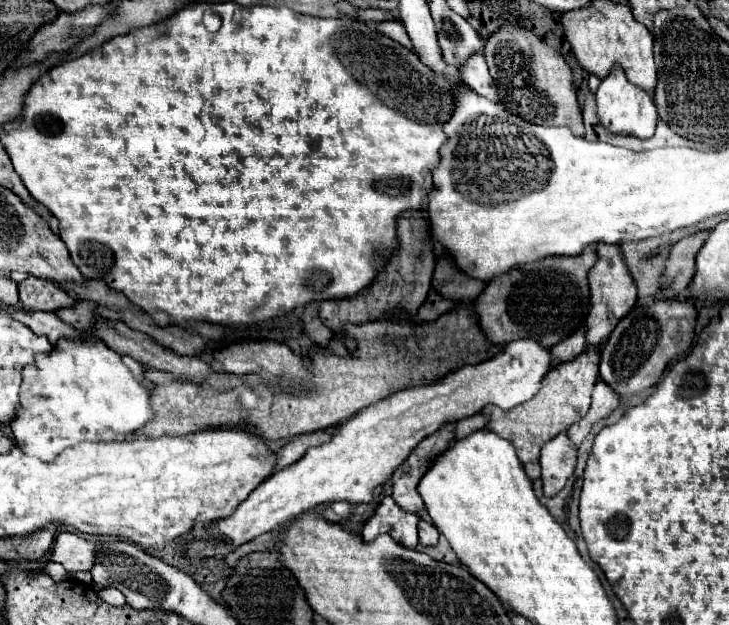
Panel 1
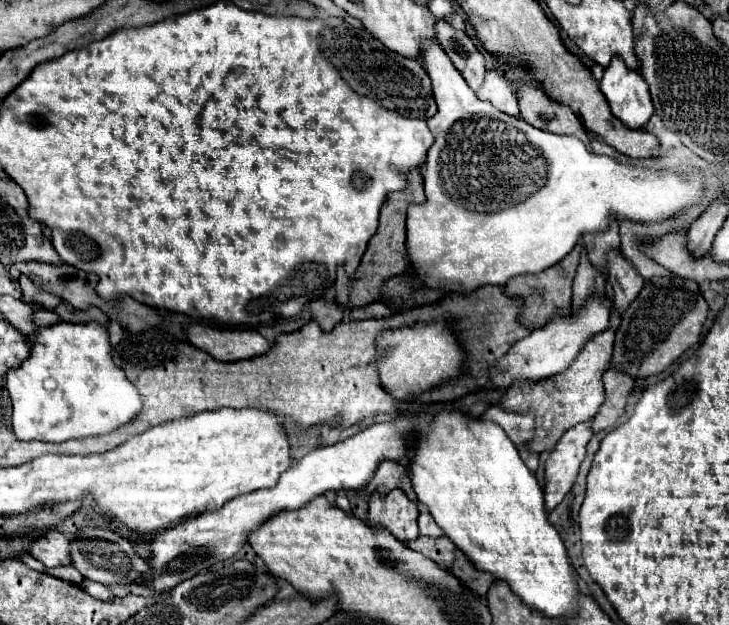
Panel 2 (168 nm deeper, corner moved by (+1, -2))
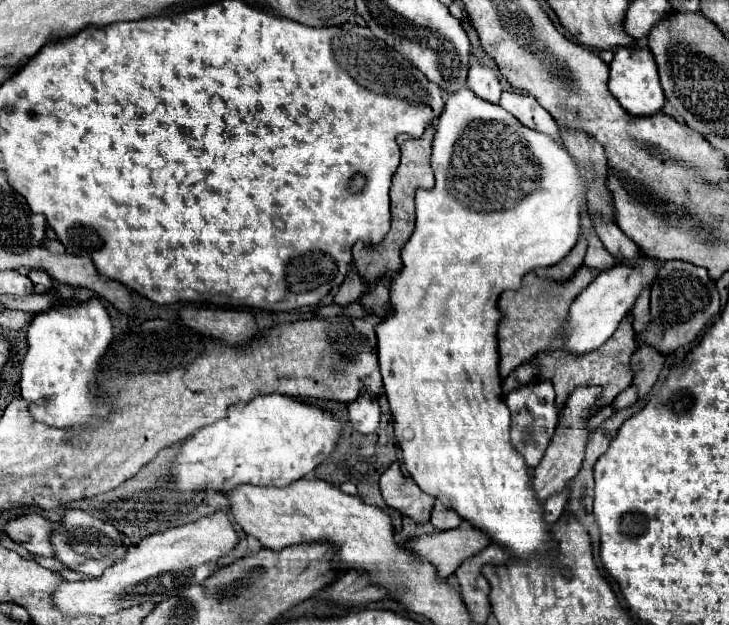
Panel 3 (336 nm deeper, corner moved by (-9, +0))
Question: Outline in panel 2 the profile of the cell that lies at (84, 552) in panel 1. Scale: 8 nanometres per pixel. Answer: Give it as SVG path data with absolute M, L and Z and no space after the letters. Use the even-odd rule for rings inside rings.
M49 529L43 533L27 551L37 561L41 561L45 567L59 567L59 565L71 565L69 555L69 539L59 533L57 529Z

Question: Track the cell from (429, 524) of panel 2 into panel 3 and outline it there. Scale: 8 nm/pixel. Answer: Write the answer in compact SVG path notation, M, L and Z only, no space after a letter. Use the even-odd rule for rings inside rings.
M435 501L433 511L431 511L431 523L441 531L449 531L449 529L461 525L461 517L455 515L455 511L449 511L443 503Z

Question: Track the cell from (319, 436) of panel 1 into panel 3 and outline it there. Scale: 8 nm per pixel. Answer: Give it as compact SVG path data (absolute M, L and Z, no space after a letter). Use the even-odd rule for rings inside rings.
M361 393L357 401L347 405L349 411L349 423L359 433L373 433L379 425L379 403L377 399L371 399L367 393Z

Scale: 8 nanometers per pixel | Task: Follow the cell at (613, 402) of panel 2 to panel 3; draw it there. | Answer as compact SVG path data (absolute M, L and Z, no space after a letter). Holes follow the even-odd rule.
M641 345L633 357L631 357L631 371L633 371L633 387L637 389L637 397L639 401L651 391L651 387L655 385L659 371L663 367L663 355L659 355L659 351L655 351L653 347Z

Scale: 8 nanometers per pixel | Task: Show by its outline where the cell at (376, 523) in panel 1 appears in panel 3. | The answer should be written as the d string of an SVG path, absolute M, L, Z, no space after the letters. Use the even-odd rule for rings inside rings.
M393 463L383 475L381 475L381 495L385 503L393 509L397 509L403 517L409 517L411 521L423 525L429 523L429 515L433 509L435 499L401 473L399 463Z

